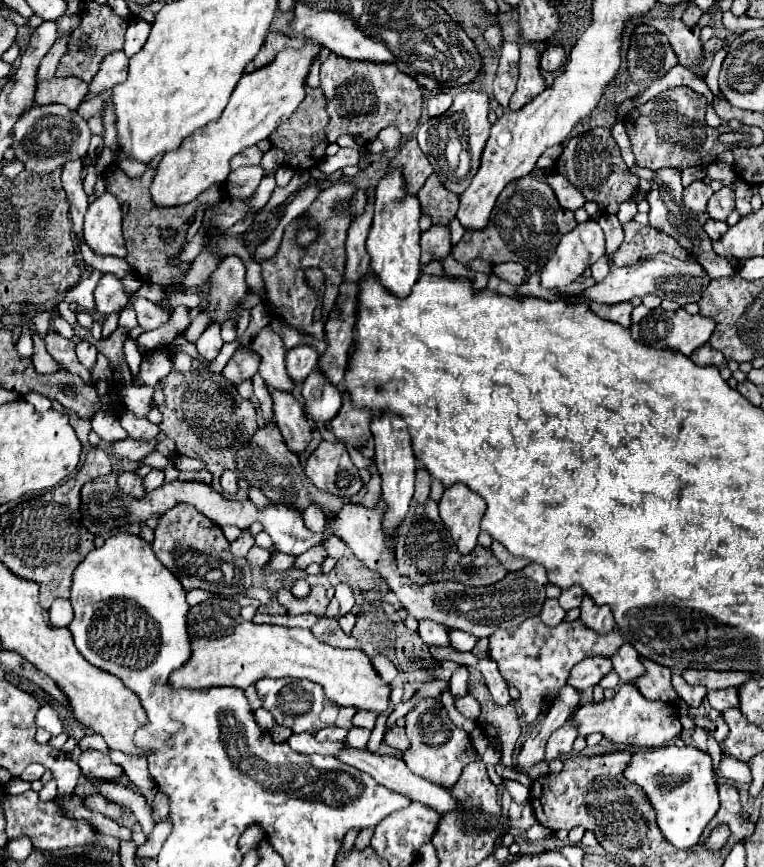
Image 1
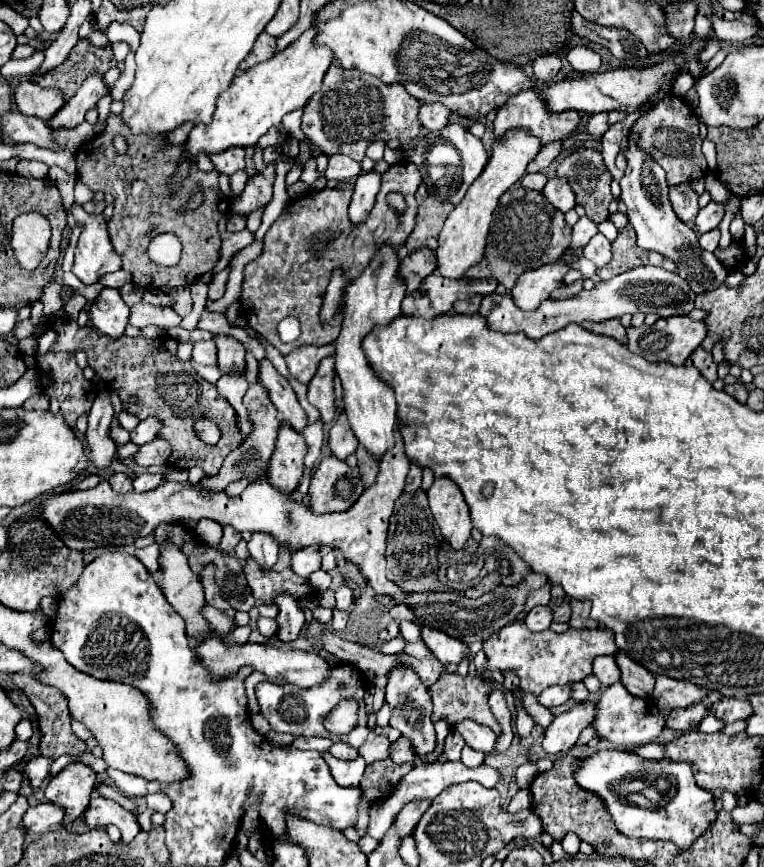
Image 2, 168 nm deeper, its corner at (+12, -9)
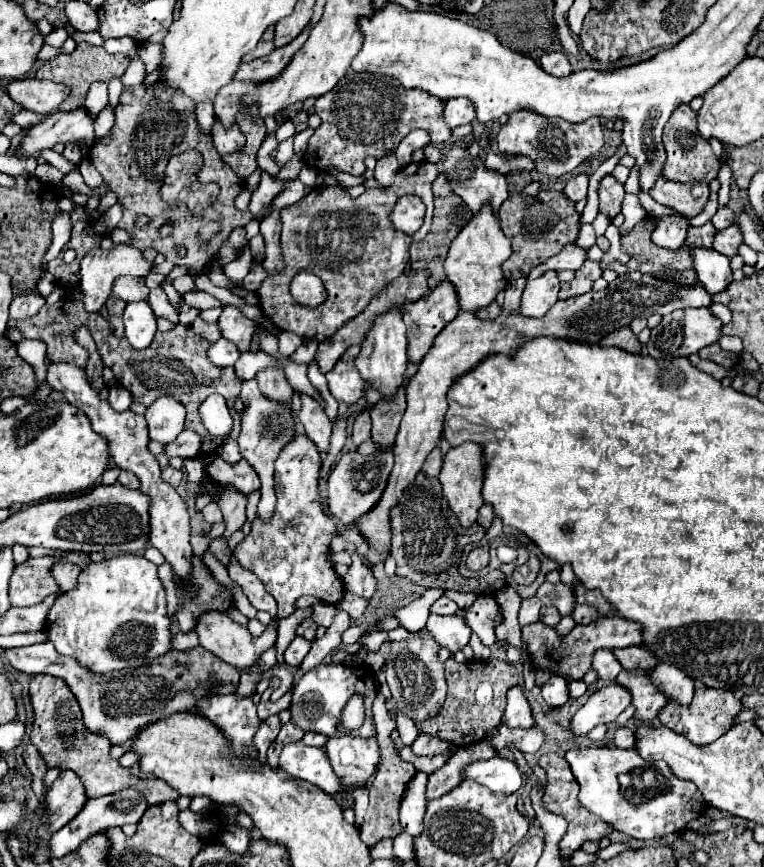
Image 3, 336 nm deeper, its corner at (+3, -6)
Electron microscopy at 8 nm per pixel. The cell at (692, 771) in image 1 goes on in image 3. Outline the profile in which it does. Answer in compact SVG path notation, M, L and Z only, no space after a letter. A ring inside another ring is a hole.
M585 746L571 748L565 754L573 776L579 784L579 802L589 812L611 824L617 832L629 838L653 840L669 832L679 832L687 822L705 814L705 804L697 786L689 780L679 780L665 762L645 762L635 750L621 750L615 746ZM637 776L643 776L641 802L637 804ZM647 776L653 776L649 782ZM661 792L661 794L659 794Z

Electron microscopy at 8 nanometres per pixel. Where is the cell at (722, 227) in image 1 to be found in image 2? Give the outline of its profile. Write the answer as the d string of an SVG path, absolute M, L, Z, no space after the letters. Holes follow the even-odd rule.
M712 229L704 235L700 235L700 247L704 251L714 251L718 247L718 241L720 241L720 231L718 229Z

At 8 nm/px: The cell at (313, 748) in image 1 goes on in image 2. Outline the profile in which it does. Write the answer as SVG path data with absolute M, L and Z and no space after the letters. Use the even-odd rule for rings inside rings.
M326 751L324 761L330 765L330 771L340 785L360 785L360 777L366 767L366 761L362 757L356 757L354 761L340 761Z

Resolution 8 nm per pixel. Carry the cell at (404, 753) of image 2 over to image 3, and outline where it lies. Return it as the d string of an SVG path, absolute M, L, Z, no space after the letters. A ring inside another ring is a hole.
M419 734L417 740L413 742L411 750L417 756L437 756L437 754L445 754L445 752L455 752L457 746L451 744L451 742L445 742L445 740L427 736L427 734Z

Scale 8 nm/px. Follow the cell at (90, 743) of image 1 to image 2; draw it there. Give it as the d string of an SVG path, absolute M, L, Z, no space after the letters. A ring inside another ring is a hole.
M112 767L106 769L106 775L114 781L116 789L118 789L120 793L124 793L126 797L130 797L130 799L146 797L146 795L148 795L148 791L146 791L148 781L142 779L142 777L138 777L138 775L122 773L122 771L116 771L116 769L112 769Z

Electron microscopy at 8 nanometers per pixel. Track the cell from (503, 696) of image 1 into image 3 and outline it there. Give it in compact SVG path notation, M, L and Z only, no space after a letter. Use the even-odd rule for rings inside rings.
M519 686L511 688L507 694L507 708L505 708L503 724L509 728L533 728L535 726L531 706L525 698L525 692Z

